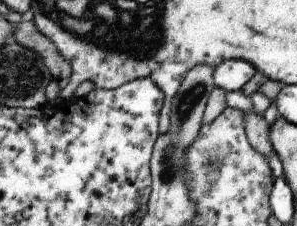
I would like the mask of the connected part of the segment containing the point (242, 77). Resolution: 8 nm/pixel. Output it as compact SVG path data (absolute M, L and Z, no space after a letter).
M224 61L214 67L212 81L216 88L224 92L239 91L254 73L254 67L246 61Z

